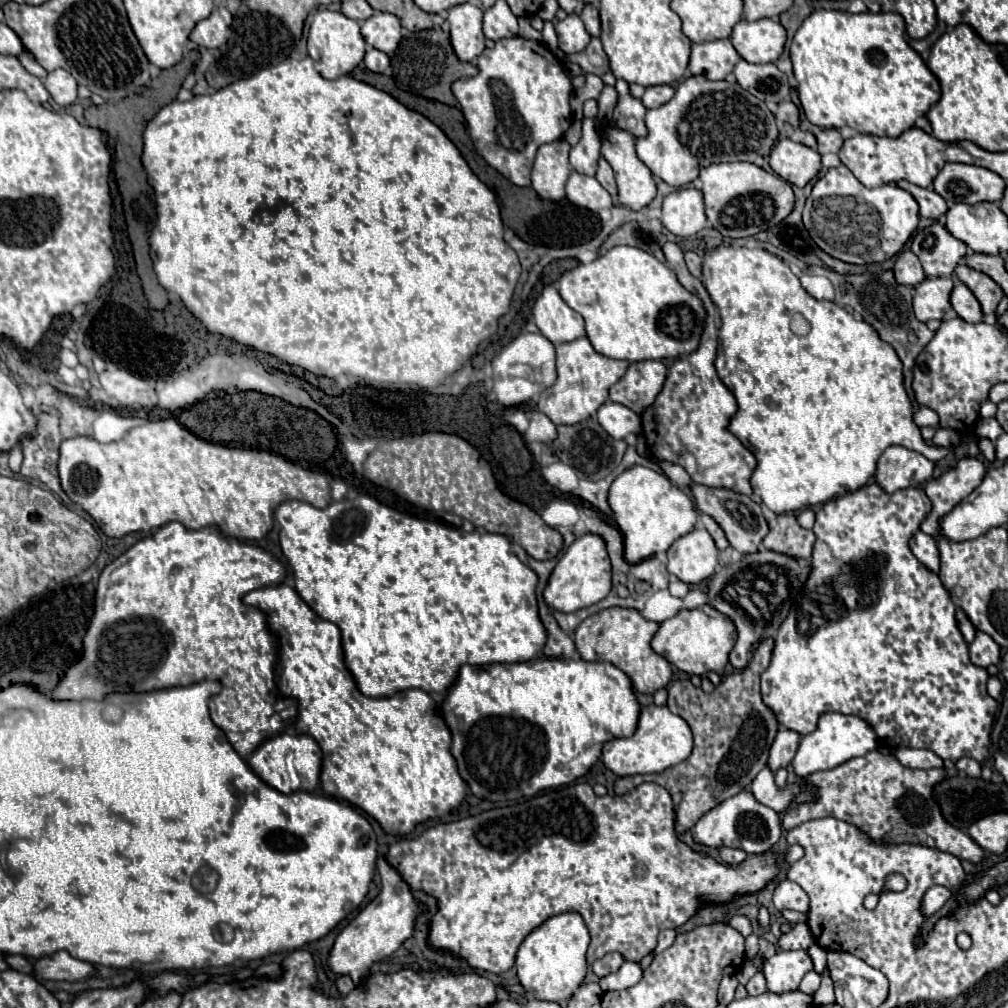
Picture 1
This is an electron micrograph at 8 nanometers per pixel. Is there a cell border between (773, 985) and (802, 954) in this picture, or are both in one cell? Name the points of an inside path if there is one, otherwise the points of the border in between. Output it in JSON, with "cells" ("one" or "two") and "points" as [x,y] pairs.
{"cells":"one","points":[[781,966]]}

